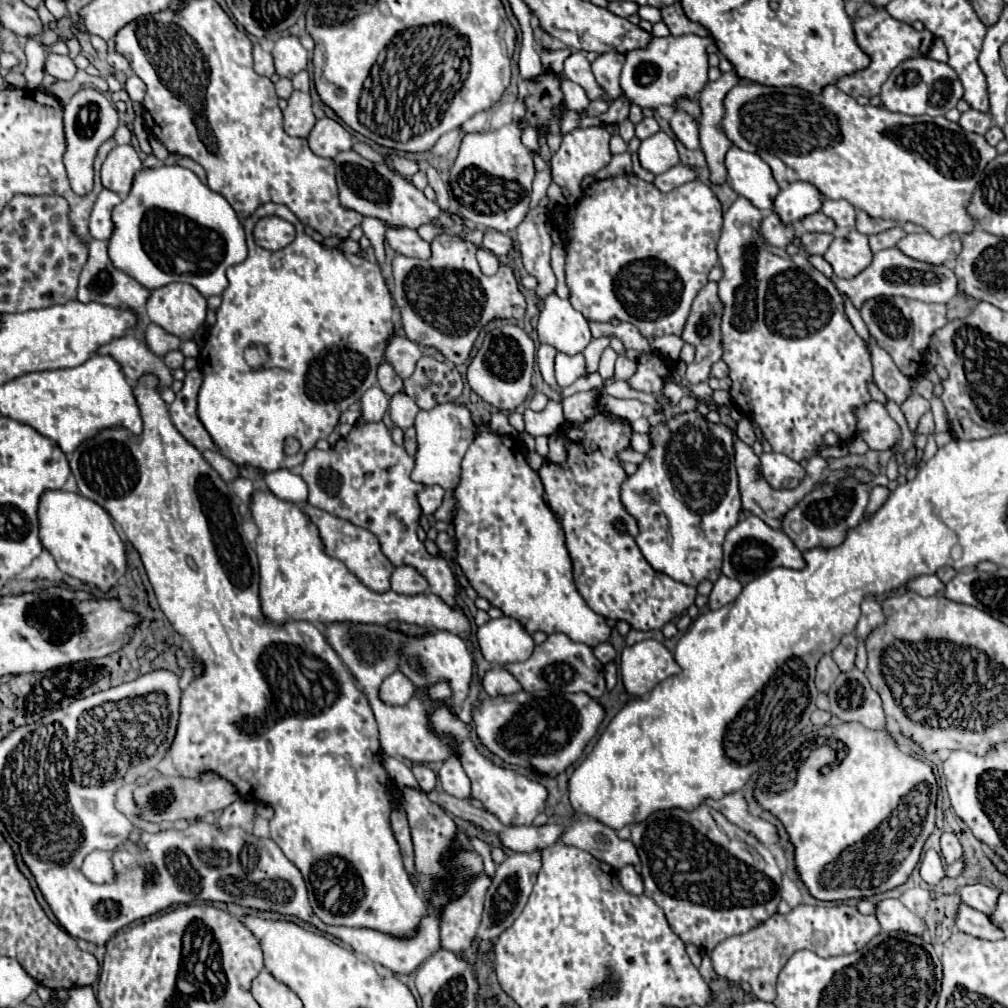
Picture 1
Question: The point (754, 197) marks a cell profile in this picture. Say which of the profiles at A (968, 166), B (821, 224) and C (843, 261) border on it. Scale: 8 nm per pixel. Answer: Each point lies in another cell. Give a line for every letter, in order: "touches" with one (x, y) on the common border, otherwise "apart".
A: touches (762, 159)
B: apart
C: apart

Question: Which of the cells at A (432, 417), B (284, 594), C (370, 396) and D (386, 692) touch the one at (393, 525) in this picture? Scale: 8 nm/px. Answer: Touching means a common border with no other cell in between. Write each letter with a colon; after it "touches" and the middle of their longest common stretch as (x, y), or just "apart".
A: touches (411, 473)
B: touches (442, 599)
C: touches (370, 421)
D: apart

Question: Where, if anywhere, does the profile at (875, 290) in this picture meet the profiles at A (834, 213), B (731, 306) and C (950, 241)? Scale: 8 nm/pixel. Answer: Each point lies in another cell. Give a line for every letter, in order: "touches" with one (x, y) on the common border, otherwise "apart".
A: apart
B: touches (836, 288)
C: touches (919, 260)

